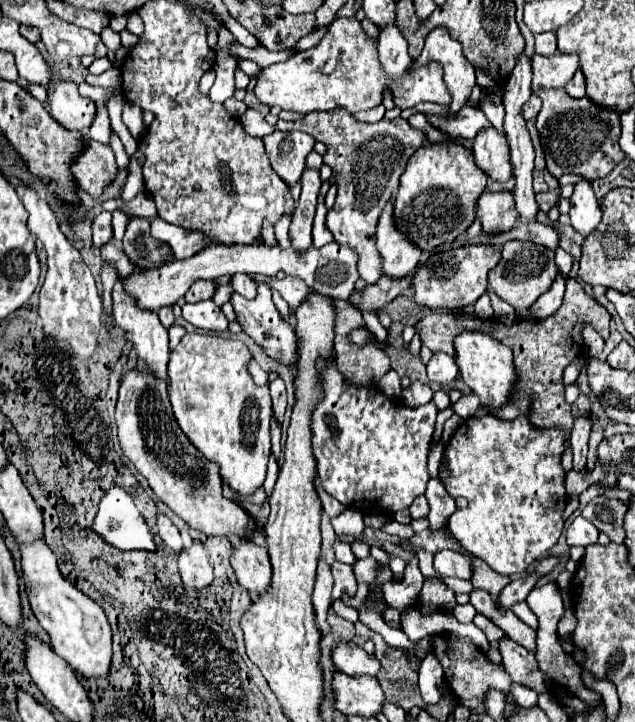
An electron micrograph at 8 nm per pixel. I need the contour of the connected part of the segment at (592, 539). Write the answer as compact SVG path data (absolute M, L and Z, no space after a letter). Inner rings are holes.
M576 517L568 527L568 545L582 545L588 547L598 541L598 529L584 517Z

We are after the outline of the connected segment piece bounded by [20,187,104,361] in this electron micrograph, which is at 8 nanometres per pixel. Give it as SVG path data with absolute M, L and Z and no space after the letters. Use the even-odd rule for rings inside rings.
M22 187L20 193L22 193L22 203L30 213L28 229L44 243L44 249L48 253L48 271L40 287L40 307L38 307L38 317L42 319L44 333L54 341L62 341L78 355L78 359L86 361L94 355L98 347L98 337L102 327L100 319L104 313L96 281L88 265L84 263L80 251L60 231L58 219L48 207L48 203L34 189Z

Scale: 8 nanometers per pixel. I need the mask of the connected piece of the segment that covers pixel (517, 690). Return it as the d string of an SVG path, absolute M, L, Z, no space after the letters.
M512 683L510 685L510 695L514 697L514 701L518 701L518 705L536 705L536 699L538 699L538 693L534 693L530 687L524 687L524 685L518 685L518 683Z

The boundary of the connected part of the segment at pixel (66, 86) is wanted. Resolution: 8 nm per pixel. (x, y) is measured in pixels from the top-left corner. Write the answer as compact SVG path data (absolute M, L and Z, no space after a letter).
M56 83L48 93L48 109L52 117L70 131L90 129L96 117L96 103L80 97L76 83Z

